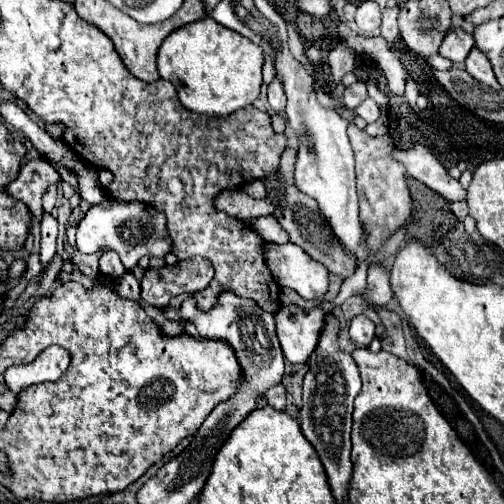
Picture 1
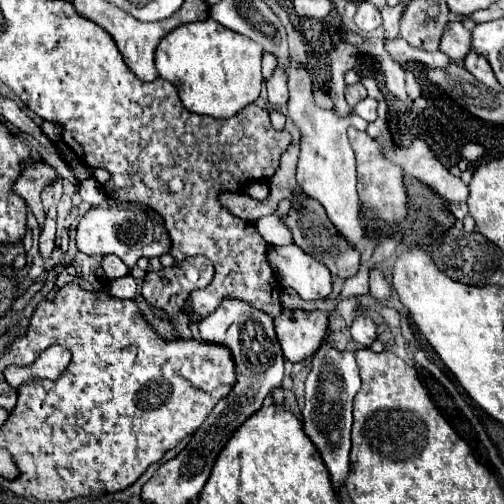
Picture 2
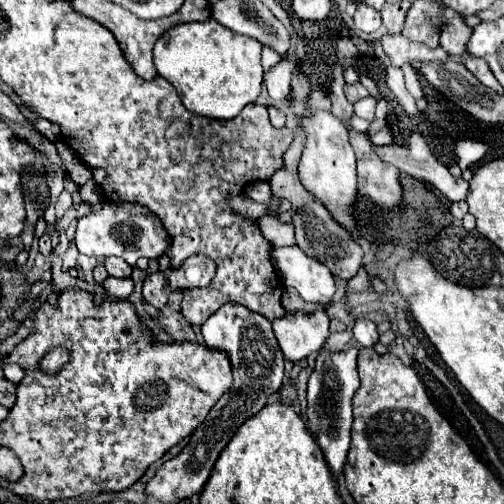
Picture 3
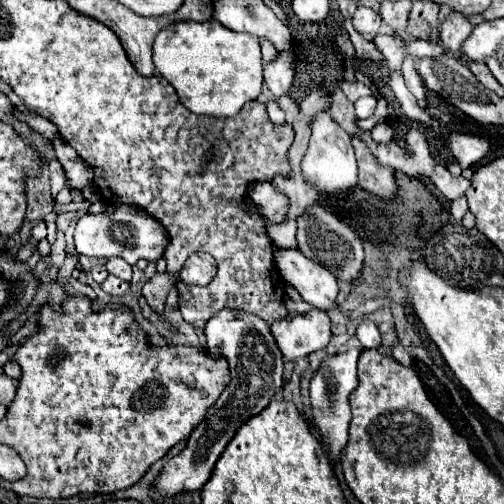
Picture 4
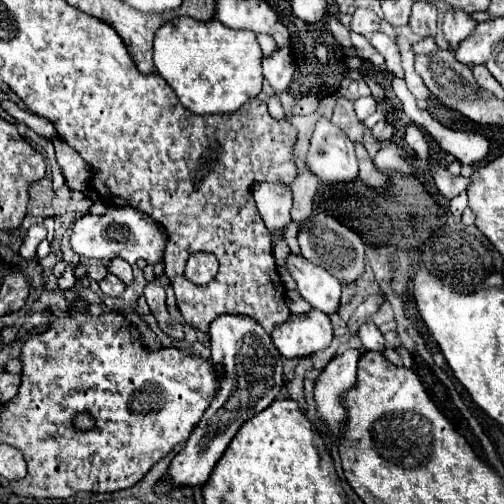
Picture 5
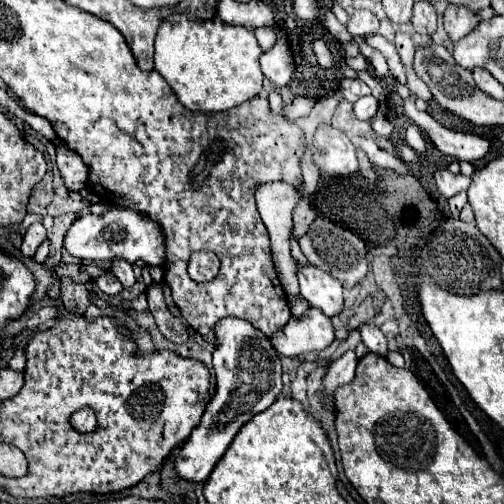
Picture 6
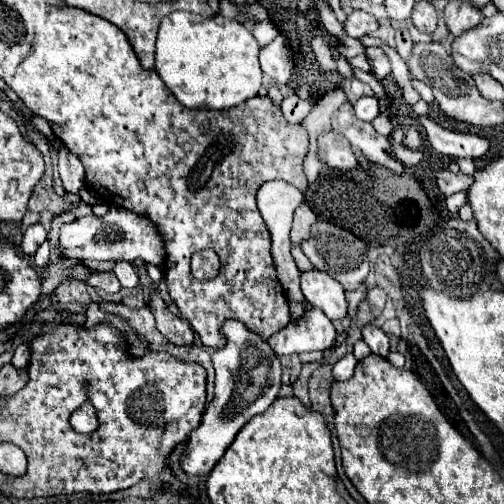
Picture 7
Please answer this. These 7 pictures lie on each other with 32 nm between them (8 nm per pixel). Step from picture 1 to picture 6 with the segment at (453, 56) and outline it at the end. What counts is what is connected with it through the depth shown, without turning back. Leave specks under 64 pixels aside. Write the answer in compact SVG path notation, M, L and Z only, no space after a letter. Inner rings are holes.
M448 4L446 12L444 12L444 28L452 42L456 42L462 36L466 36L468 32L472 32L478 26L478 22L480 22L478 14L460 4Z

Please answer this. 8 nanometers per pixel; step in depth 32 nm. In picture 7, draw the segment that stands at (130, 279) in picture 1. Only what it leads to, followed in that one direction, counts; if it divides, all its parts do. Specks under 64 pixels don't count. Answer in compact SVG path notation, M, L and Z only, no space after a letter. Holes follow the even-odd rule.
M90 272L88 278L86 278L86 284L90 284L92 288L98 288L104 290L104 292L110 292L110 294L116 294L116 292L120 292L120 288L122 288L114 272Z

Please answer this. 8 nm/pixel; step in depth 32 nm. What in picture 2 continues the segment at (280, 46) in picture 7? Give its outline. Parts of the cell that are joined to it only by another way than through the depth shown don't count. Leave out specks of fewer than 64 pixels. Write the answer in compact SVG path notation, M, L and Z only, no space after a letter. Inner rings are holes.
M276 66L276 70L272 72L272 76L266 80L266 88L268 88L268 100L274 108L280 108L288 102L288 74L282 66Z

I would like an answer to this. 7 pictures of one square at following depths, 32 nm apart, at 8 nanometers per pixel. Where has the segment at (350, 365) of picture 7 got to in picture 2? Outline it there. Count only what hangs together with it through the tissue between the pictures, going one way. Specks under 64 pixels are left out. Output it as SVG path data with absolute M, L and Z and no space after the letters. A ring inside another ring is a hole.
M328 342L312 358L312 372L306 380L306 406L304 406L304 428L310 440L314 440L320 450L324 464L332 476L332 484L338 490L348 474L348 454L350 454L350 426L352 426L352 400L360 390L358 366L354 352L338 352Z

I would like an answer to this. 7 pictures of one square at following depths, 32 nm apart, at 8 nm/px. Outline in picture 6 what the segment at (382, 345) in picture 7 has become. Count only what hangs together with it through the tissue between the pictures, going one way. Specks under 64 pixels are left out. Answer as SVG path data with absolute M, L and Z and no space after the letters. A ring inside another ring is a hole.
M372 322L364 324L360 328L360 334L362 334L362 342L368 346L370 352L386 356L386 352L388 352L388 340L386 340L386 336L382 334L382 330L378 326L374 326Z

